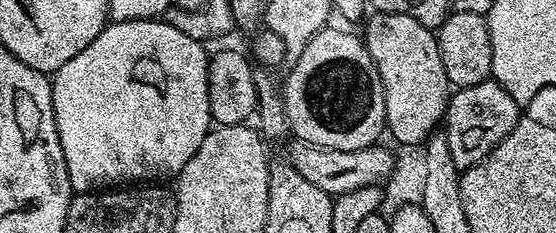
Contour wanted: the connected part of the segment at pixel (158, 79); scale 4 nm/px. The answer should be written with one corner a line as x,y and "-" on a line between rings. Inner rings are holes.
163,18
139,19
138,21
112,21
78,53
78,57
70,57
66,65
62,65
51,76
52,108
54,109
54,121
58,129
58,141
62,145
62,153
66,157
66,169
70,173
70,185
76,193
96,193
101,189
116,189
121,185
140,185
145,181
164,181
167,175
179,176
181,169
198,153
198,145
208,136
208,132
214,126
214,120
210,113
210,89
208,88
208,64
210,51
203,42
188,37
186,33
176,28
174,24

